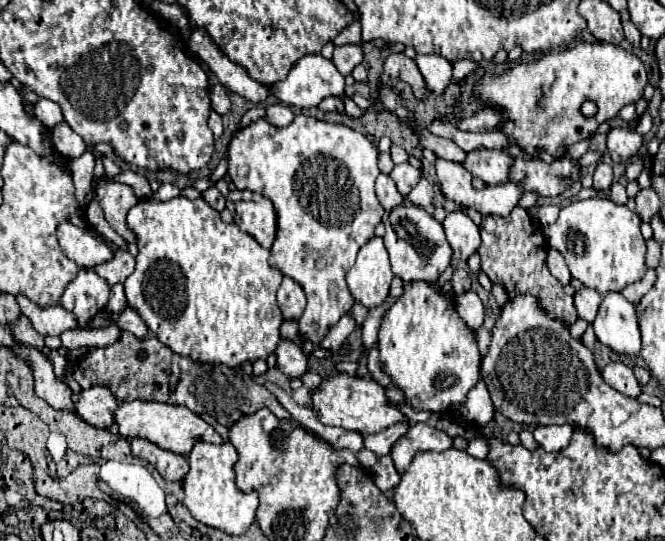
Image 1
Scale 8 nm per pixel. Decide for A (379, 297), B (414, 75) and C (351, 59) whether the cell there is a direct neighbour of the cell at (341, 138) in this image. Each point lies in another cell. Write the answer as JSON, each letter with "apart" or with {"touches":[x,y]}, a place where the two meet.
{"A":{"touches":[351,267]},"B":"apart","C":"apart"}

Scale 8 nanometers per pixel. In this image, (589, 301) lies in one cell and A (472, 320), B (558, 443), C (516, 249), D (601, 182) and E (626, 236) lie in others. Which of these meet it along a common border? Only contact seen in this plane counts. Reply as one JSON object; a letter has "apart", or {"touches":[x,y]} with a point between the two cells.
{"A":"apart","B":"apart","C":{"touches":[575,307]},"D":"apart","E":{"touches":[594,289]}}

